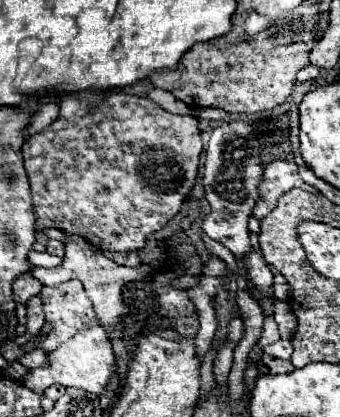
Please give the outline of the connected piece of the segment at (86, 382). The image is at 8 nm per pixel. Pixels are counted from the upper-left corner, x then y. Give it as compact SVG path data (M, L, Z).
M72 280L60 284L60 287L44 287L40 292L44 300L46 320L52 322L54 330L44 336L36 346L44 348L50 358L50 366L34 368L22 376L22 384L36 394L42 394L52 384L82 388L86 392L104 396L108 390L108 382L114 374L114 352L110 340L100 326L92 302L84 292L84 286L79 280Z

